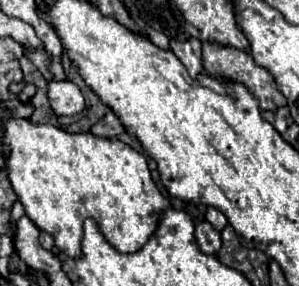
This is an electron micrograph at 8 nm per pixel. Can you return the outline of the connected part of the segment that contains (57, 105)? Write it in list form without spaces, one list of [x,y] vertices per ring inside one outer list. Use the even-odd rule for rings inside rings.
[[[50,82],[48,84],[50,108],[56,116],[78,116],[84,110],[84,96],[74,82]]]

